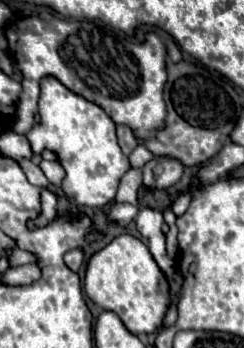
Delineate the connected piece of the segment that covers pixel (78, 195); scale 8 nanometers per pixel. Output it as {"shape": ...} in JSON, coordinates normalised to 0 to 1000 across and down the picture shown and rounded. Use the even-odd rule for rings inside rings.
{"shape":[[[180,224],[164,253],[164,351],[148,351],[123,379],[107,379],[107,402],[123,408],[131,437],[148,448],[172,431],[230,443],[230,460],[270,494],[254,511],[254,546],[328,592],[418,598],[451,586],[475,563],[492,511],[533,489],[525,448],[500,443],[475,402],[475,356],[418,310],[287,264],[230,224]]]}

